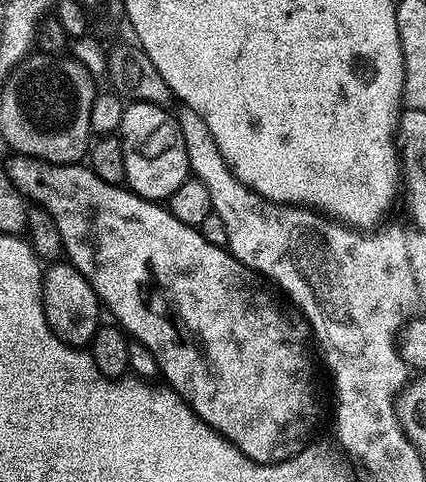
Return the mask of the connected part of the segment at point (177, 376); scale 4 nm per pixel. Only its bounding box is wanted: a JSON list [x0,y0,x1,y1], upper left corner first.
[31,160,319,465]

